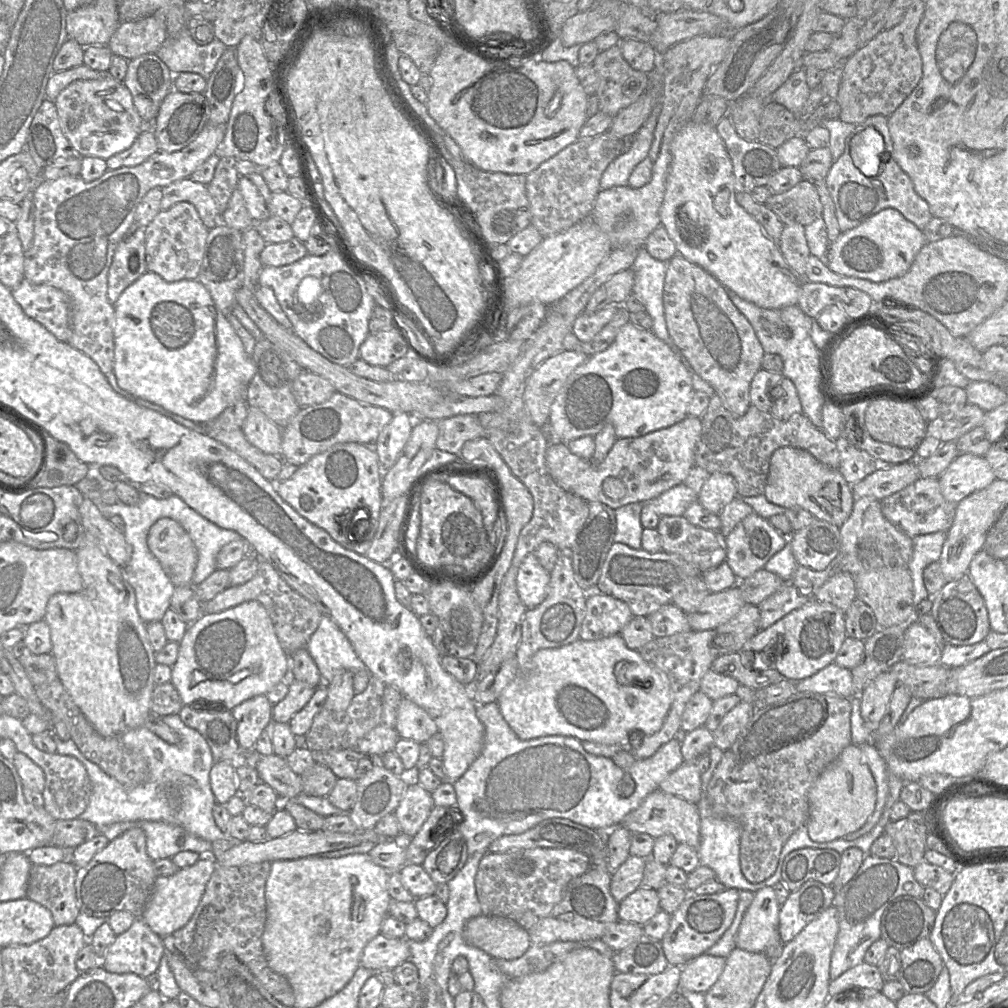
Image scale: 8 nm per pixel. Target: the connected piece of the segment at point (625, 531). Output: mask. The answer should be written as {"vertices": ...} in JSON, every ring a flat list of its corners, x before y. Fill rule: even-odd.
{"vertices":[[629,503,615,510,616,531,614,542,640,549,643,526,641,510,643,503]]}

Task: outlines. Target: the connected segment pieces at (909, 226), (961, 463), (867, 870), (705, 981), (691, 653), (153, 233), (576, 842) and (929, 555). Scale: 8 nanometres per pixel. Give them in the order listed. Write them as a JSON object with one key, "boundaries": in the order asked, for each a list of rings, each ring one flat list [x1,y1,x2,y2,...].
{"boundaries":[[[886,208,859,226,841,232,836,241,829,245,825,260,829,268,838,274,883,282,905,274,925,243,922,230,898,210]],[[960,453,938,477,943,497,954,504,986,488,995,479,985,457,970,453]],[[870,853,854,877,841,889,835,890,833,906,837,911,838,934,830,960,830,979,864,962,867,949,881,938,881,918,888,905,901,896,922,898,924,887,915,879,913,868,896,859,879,858]],[[701,954,687,962,681,970,679,988,707,992,724,970,726,958]],[[714,630,694,631,676,633,665,637,654,637,650,642,642,646,638,652,648,663,662,670,668,677,671,688,671,706,661,729,652,735,641,732,632,733,625,743,605,745,592,741,581,741,583,748,596,756,612,758,620,751,630,751,636,760,643,760,654,755,657,750,673,738,681,729,681,717,685,706,690,698,700,690,700,682,705,673,711,669,712,663,717,656,714,648]],[[178,202,167,210,161,210,145,227,145,252,147,271,158,274,166,282,197,280,203,262,209,229,203,224,195,206]],[[550,818,541,821,522,834,504,835,497,838,490,844,488,852,503,853,517,849,544,847,566,848,581,852,587,856,592,856,596,854,603,854,605,851,606,843,607,835,605,835,604,832,597,831,587,826,575,823,566,818]],[[935,532,918,535,913,540,913,554,908,564,908,570,913,580,913,603,918,605,929,596,924,585,923,572,931,563,940,559,947,532]]]}

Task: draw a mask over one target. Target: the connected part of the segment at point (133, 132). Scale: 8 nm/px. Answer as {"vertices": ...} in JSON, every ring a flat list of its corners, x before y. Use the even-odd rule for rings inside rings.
{"vertices":[[109,74,100,79,76,80,63,89,54,101,63,134,80,157,109,157,127,150,146,126,139,116,129,89]]}

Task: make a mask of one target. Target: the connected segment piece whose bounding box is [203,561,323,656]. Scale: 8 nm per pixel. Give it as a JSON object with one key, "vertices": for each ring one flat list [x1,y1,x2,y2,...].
{"vertices":[[261,561,255,576,248,582,230,586,203,604,203,612,219,613,248,601,258,601,267,610,283,650,291,656,297,650,306,647,310,637,317,630,323,614,319,609,292,589,267,561]]}

